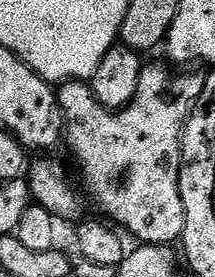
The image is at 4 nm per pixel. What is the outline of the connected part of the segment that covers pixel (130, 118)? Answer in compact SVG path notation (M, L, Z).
M150 63L145 64L143 66L143 69L141 71L141 78L138 79L138 89L137 93L134 95L133 99L127 106L125 106L124 109L121 109L119 111L113 111L110 109L105 109L102 103L96 101L95 95L92 93L92 86L91 84L85 83L83 81L65 81L63 84L59 86L58 89L58 100L60 102L60 110L64 113L64 135L66 138L66 149L68 145L68 149L70 152L72 152L72 157L74 160L76 160L76 165L78 168L80 168L80 173L82 176L84 176L84 185L86 188L89 189L90 192L92 192L92 197L94 200L96 200L96 205L98 208L101 209L103 216L107 218L109 222L115 223L121 230L129 229L130 232L133 233L134 236L137 237L137 242L143 243L145 245L159 245L161 247L168 247L171 246L171 241L179 242L181 238L184 236L184 204L182 203L182 195L180 194L180 150L182 148L182 142L184 140L184 127L188 124L188 114L192 111L192 106L198 96L198 89L197 86L192 85L172 85L172 73L173 70L171 68L163 69L160 65L150 65Z

